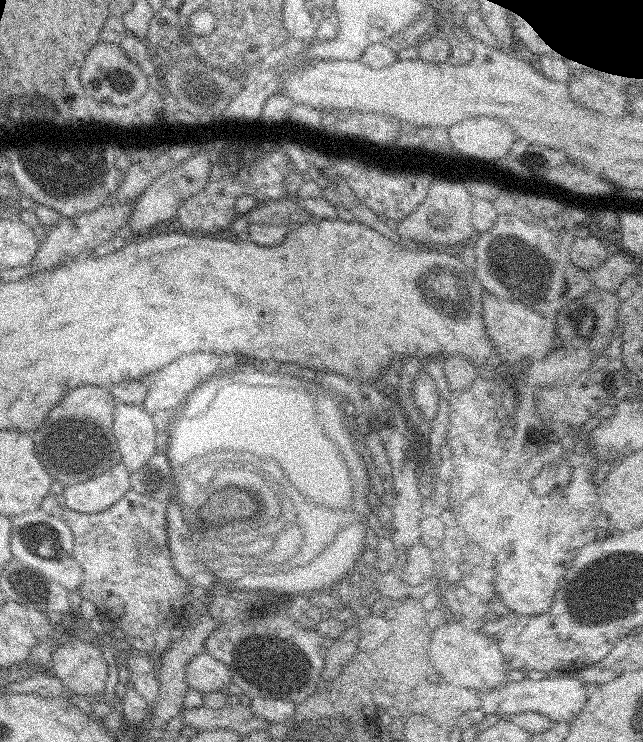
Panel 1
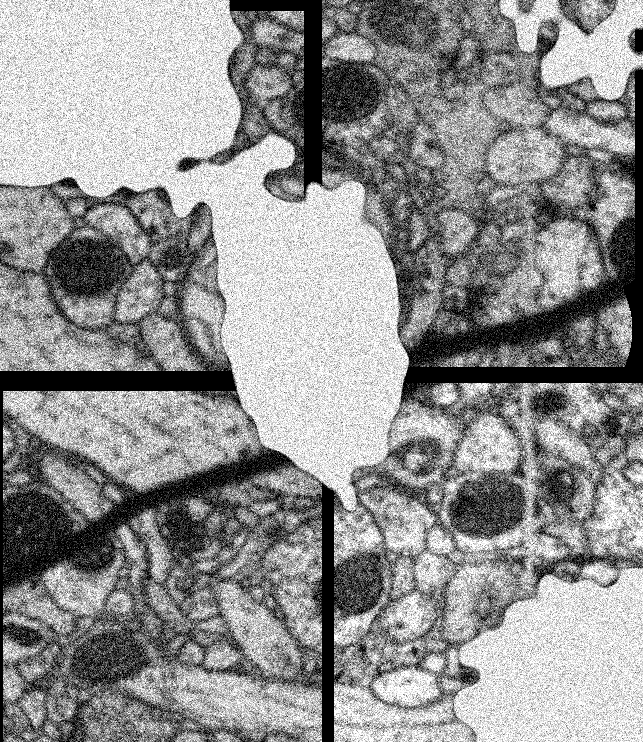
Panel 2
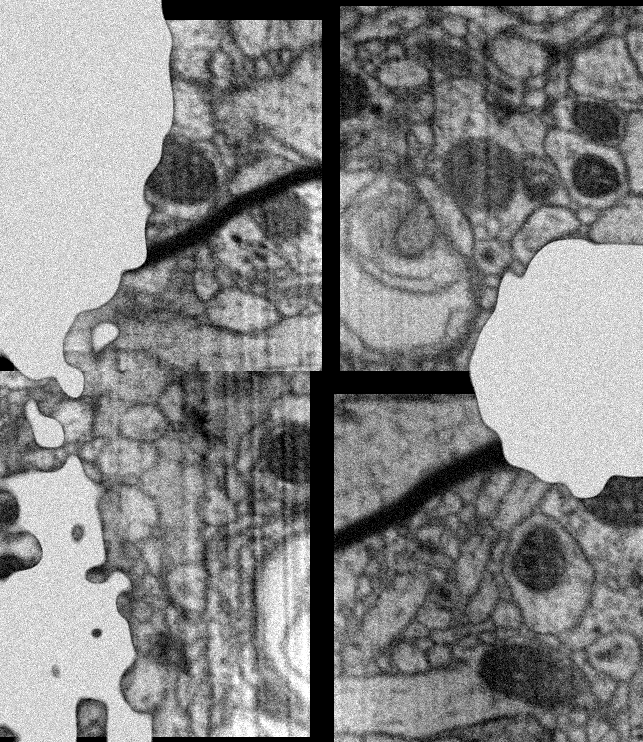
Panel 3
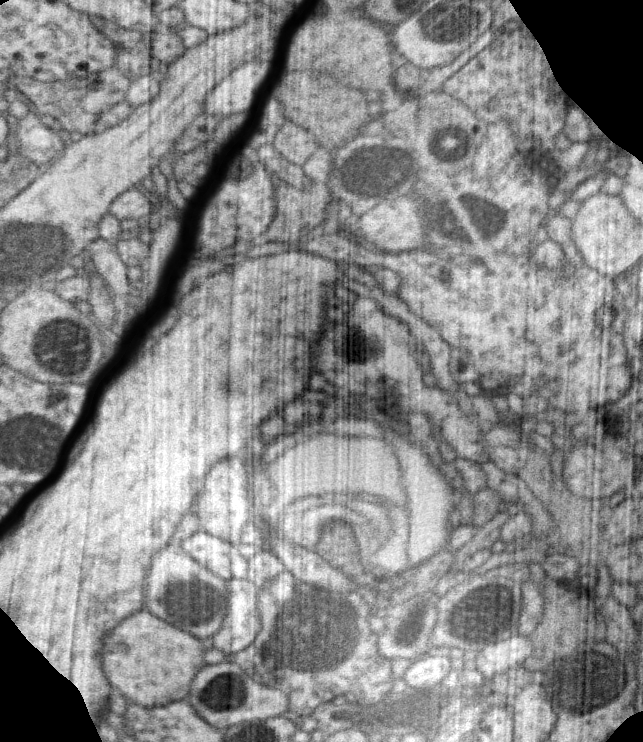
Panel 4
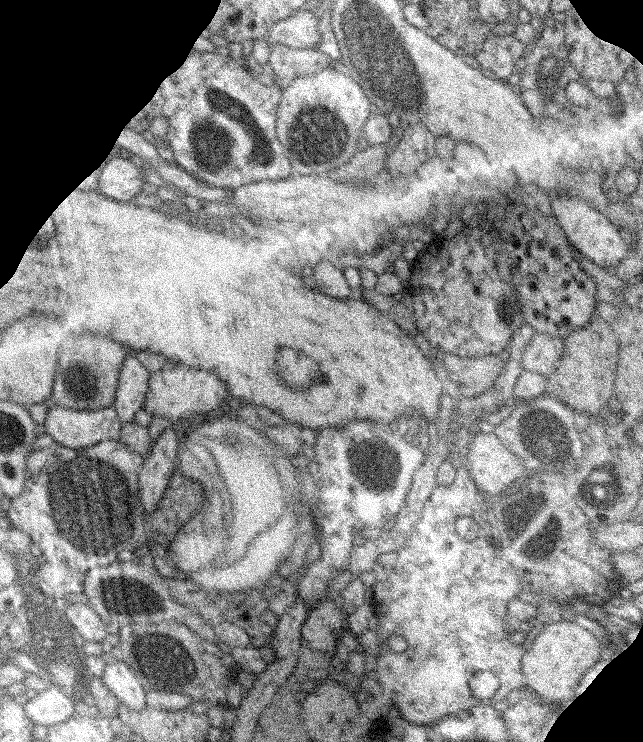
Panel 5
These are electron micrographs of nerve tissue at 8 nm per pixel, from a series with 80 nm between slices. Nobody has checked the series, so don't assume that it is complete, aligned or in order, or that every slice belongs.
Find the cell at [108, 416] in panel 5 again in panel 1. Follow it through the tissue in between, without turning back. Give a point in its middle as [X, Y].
[90, 496]

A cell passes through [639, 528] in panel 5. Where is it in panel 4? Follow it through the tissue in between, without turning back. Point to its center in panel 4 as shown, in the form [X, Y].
[500, 147]

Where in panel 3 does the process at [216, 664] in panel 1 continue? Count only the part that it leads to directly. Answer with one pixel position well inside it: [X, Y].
[407, 73]

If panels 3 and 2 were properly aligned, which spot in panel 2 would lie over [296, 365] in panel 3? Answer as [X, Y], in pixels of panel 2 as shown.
[345, 735]

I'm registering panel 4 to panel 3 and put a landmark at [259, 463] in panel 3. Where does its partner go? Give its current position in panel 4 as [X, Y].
[517, 585]

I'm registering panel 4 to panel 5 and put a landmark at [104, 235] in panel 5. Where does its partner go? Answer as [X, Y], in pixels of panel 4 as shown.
[46, 551]

